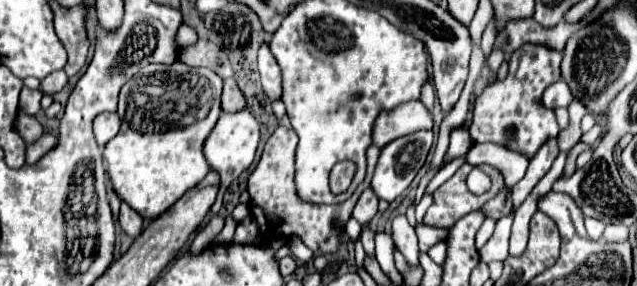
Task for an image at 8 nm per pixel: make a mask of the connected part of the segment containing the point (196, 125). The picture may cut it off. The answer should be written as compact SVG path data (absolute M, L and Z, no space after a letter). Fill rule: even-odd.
M180 60L170 66L148 64L122 86L118 104L122 128L116 138L104 146L104 160L114 192L142 218L158 218L186 190L194 188L208 174L210 166L202 154L202 144L220 116L220 94L222 78L216 76L216 72L208 68L192 68Z

